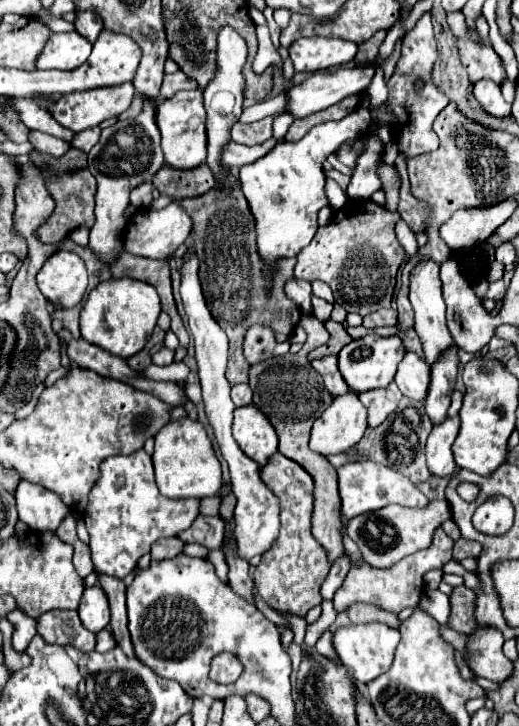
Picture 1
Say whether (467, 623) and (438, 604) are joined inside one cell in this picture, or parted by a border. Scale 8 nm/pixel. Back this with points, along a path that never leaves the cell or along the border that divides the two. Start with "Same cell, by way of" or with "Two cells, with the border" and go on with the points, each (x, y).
Two cells, with the border (448, 626), (451, 618), (451, 604), (449, 597)

